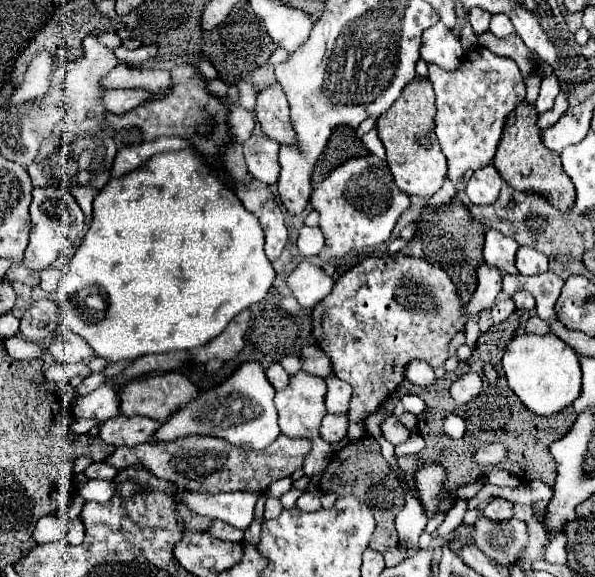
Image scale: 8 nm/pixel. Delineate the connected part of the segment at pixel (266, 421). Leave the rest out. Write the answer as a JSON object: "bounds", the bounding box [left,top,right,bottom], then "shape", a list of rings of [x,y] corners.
{"bounds":[152,360,278,450],"shape":[[[258,360],[244,362],[232,376],[228,376],[220,386],[210,390],[200,390],[190,404],[184,404],[176,412],[170,414],[170,420],[160,424],[158,434],[154,434],[152,442],[174,442],[186,436],[218,436],[228,440],[234,446],[262,450],[270,446],[278,436],[278,414],[274,408],[274,386],[268,382],[264,368]]]}

